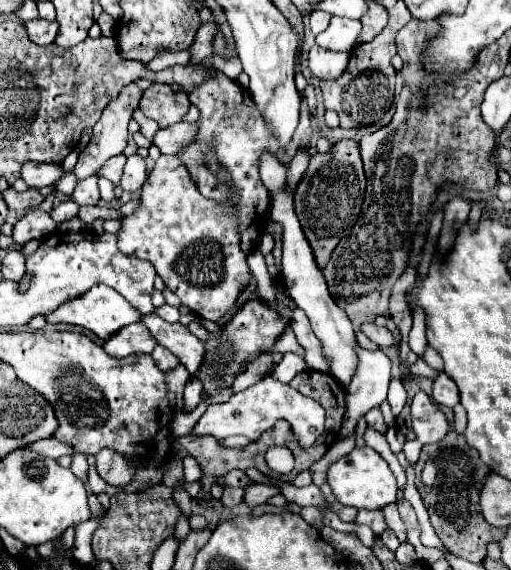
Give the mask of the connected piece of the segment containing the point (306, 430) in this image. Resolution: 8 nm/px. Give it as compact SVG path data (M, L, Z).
M265 377L259 383L235 393L229 403L207 407L207 411L201 415L201 419L191 429L191 437L209 435L221 441L229 435L245 435L251 441L257 441L261 433L267 431L271 423L275 423L277 419L287 419L291 425L291 433L295 435L299 445L303 449L309 449L317 441L317 437L323 433L325 411L317 401L301 395L297 389L291 389L287 383L281 383L273 377Z

